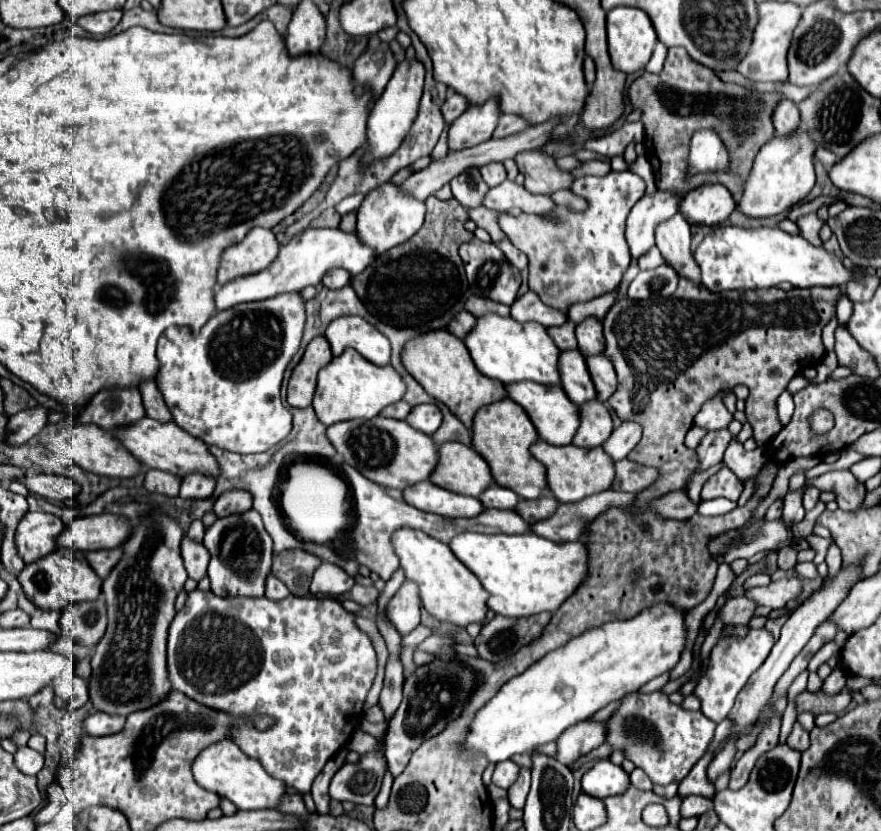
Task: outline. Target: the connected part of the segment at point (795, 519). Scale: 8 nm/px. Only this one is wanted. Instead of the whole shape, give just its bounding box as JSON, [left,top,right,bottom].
[783,487,805,523]

